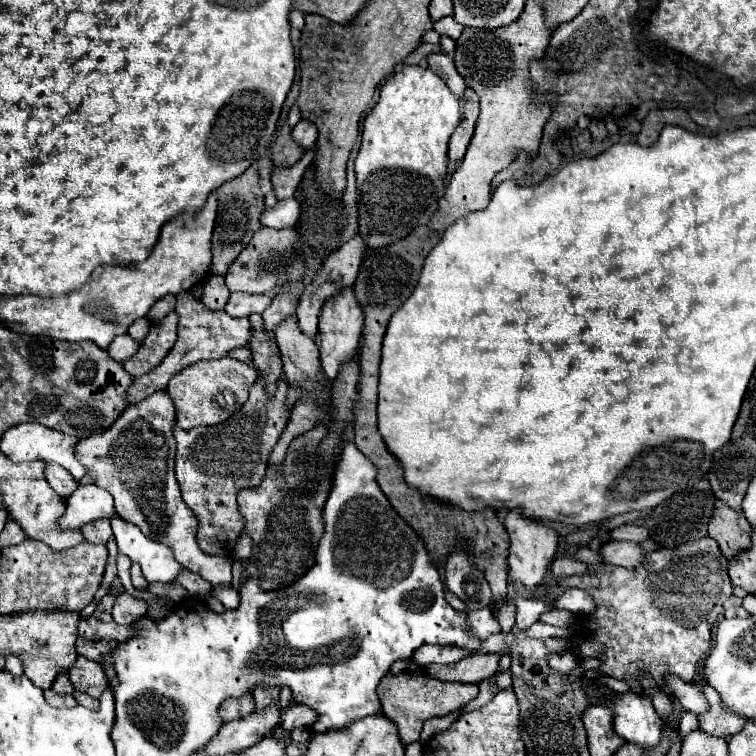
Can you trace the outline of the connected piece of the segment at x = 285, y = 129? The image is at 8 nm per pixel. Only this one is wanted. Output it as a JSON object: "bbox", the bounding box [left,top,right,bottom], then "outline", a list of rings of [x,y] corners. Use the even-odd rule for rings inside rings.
{"bbox":[272,124,304,166],"outline":[[[284,124],[278,132],[278,138],[272,146],[272,160],[278,166],[292,166],[302,158],[304,150],[296,144],[296,140],[292,140],[292,128],[288,124]]]}

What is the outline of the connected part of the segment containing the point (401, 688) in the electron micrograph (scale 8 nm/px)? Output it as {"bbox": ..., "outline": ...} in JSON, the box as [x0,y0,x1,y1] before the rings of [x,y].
{"bbox":[378,672,478,744],"outline":[[[402,672],[398,676],[386,674],[378,684],[378,698],[382,702],[384,716],[388,716],[396,726],[400,740],[410,744],[420,738],[422,724],[434,716],[444,716],[446,708],[462,708],[466,702],[478,696],[478,684],[458,684],[458,682],[440,682],[430,678],[424,672]]]}

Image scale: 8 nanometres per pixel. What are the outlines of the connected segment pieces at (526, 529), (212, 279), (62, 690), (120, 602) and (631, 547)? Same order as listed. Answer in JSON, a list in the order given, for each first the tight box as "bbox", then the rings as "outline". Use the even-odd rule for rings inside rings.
[{"bbox":[504,510,558,588],"outline":[[[510,510],[504,526],[510,536],[510,554],[508,554],[508,576],[526,588],[534,588],[536,584],[542,584],[542,578],[548,570],[548,564],[552,562],[556,548],[558,548],[558,534],[544,522],[526,518],[520,510]]]},{"bbox":[200,276,230,310],"outline":[[[208,276],[204,282],[204,294],[202,294],[200,302],[208,310],[224,310],[228,296],[230,296],[230,292],[224,284],[224,276]]]},{"bbox":[52,672,74,694],"outline":[[[66,672],[60,674],[60,676],[54,680],[52,690],[58,692],[58,694],[72,694],[72,692],[74,692],[74,686],[72,686],[72,682],[68,680],[68,674],[66,674]]]},{"bbox":[112,592,148,626],"outline":[[[122,592],[116,602],[114,602],[114,608],[112,608],[112,618],[116,624],[122,624],[122,626],[128,626],[128,624],[134,624],[138,622],[148,610],[148,604],[142,602],[142,600],[136,600],[132,598],[130,594]]]},{"bbox":[600,540,646,568],"outline":[[[610,540],[602,546],[600,550],[602,558],[610,564],[624,566],[624,568],[638,568],[646,560],[646,550],[640,544],[632,542],[620,542],[620,540]]]}]

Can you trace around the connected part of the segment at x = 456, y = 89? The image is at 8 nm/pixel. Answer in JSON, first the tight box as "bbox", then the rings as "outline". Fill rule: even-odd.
{"bbox":[426,54,466,96],"outline":[[[430,54],[426,60],[428,60],[430,70],[436,72],[456,96],[464,96],[466,84],[462,80],[462,76],[456,72],[454,62],[452,62],[452,58],[448,54]]]}

